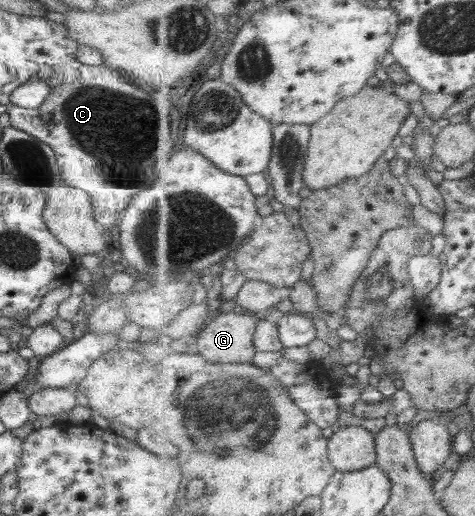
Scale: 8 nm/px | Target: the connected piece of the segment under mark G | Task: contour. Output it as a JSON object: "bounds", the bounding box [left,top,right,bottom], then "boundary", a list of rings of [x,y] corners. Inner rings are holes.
{"bounds":[190,313,258,364],"boundary":[[[221,313],[212,318],[209,324],[200,332],[190,344],[193,350],[199,350],[201,356],[205,356],[210,362],[217,364],[249,364],[256,357],[254,335],[258,322],[251,313]]]}

